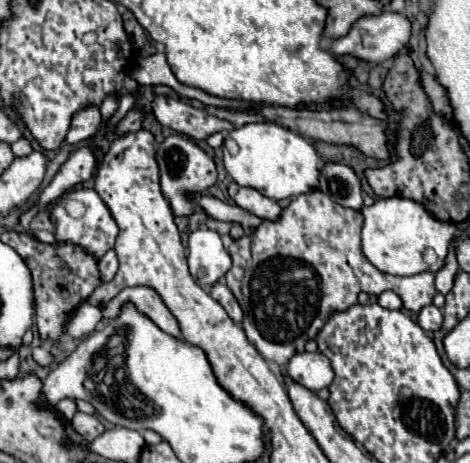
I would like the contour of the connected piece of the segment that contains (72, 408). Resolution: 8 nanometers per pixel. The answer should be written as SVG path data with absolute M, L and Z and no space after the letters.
M63 399L63 401L57 403L55 411L57 411L57 415L59 415L63 421L69 423L69 421L73 419L73 415L77 413L77 403L75 403L75 399Z

